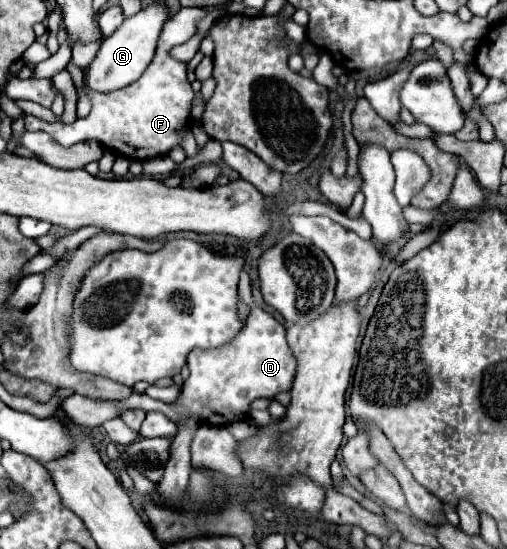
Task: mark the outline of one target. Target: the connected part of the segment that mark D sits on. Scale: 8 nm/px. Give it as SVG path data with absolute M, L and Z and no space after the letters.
M257 306L251 310L245 328L235 336L235 340L211 352L193 350L189 354L189 360L191 376L181 386L179 398L171 404L137 392L133 392L127 400L119 400L119 404L107 404L107 400L91 400L87 396L75 394L65 402L65 412L75 424L85 428L93 428L115 416L121 416L125 408L163 412L175 424L187 424L195 418L199 424L225 426L245 420L245 416L249 414L249 406L255 398L275 398L279 392L289 392L297 368L295 356L285 340L285 326Z

